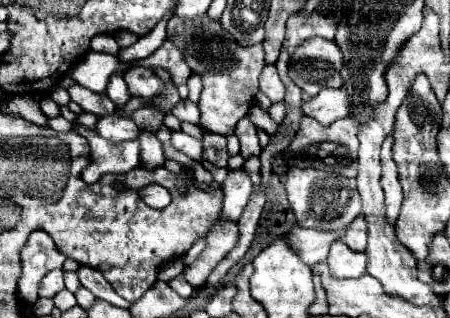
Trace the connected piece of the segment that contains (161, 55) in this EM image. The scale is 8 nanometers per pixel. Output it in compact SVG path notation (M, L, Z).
M166 39L150 57L146 57L138 63L144 67L150 67L150 69L162 67L162 69L170 71L174 83L186 83L190 77L190 69L188 69L188 63L184 61L184 55L170 39Z

